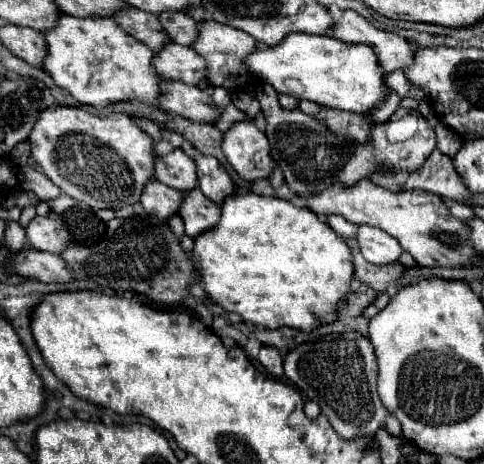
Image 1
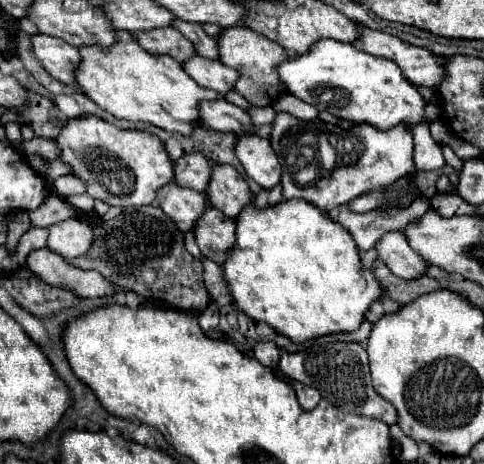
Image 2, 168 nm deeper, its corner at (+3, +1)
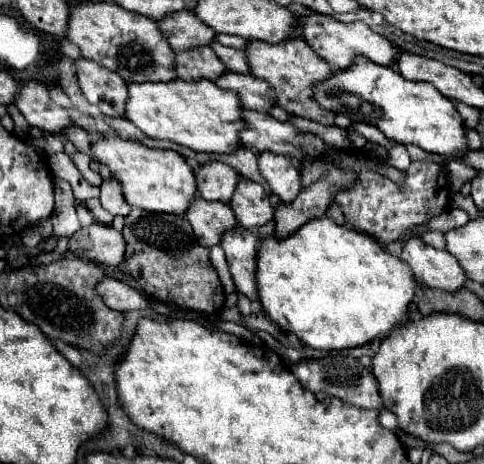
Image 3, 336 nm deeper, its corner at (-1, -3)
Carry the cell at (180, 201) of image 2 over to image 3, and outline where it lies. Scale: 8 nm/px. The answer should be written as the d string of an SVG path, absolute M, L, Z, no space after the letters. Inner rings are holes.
M200 196L192 204L194 206L190 206L186 218L192 224L200 246L216 246L226 230L234 230L234 226L238 226L230 204L208 202Z

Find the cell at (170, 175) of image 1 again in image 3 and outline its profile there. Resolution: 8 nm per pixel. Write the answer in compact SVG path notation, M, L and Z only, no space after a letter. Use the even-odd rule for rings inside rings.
M206 162L196 172L196 180L198 180L198 196L202 196L204 200L230 202L240 182L240 174L222 162Z

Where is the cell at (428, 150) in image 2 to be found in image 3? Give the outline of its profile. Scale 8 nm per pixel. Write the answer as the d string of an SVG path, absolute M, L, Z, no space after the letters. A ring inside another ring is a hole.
M394 146L390 152L388 152L388 164L398 168L398 170L406 170L410 166L410 158L406 152L402 152L402 146Z

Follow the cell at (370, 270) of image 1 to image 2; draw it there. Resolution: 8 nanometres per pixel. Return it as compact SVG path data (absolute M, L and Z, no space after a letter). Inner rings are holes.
M380 260L374 262L372 272L378 278L384 296L388 296L388 298L392 298L392 300L396 300L400 304L408 304L408 302L416 300L418 296L440 288L438 282L434 282L428 276L424 276L424 278L412 278L412 280L402 280L398 276L394 276Z

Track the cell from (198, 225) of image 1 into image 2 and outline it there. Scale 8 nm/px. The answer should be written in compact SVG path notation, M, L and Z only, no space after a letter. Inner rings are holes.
M206 206L202 218L194 226L194 238L202 254L216 264L222 264L224 254L234 246L234 218L226 218L214 206Z

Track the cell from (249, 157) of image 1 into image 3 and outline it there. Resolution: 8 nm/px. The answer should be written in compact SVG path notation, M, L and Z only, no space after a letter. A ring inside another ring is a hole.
M262 152L260 154L260 172L266 178L270 190L286 204L290 204L302 190L300 172L286 156Z

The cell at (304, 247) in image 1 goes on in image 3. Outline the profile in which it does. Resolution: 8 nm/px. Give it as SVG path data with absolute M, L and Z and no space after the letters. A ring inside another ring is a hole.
M314 218L314 222L308 222L306 226L302 226L302 230L298 230L296 234L292 234L286 240L276 240L274 236L266 238L262 242L262 248L258 252L258 272L256 272L256 280L258 280L258 294L260 294L260 304L266 310L266 314L272 318L272 322L276 322L282 330L296 334L306 346L310 348L320 348L320 350L344 350L344 348L354 348L354 346L364 346L374 342L376 338L384 338L388 336L388 332L392 328L396 328L398 324L402 324L406 320L408 314L408 306L414 298L414 274L410 270L410 266L406 266L406 262L402 262L400 258L388 254L384 250L382 244L378 244L374 238L370 238L370 234L362 234L358 230L350 230L346 226L338 226L334 220L330 218Z

